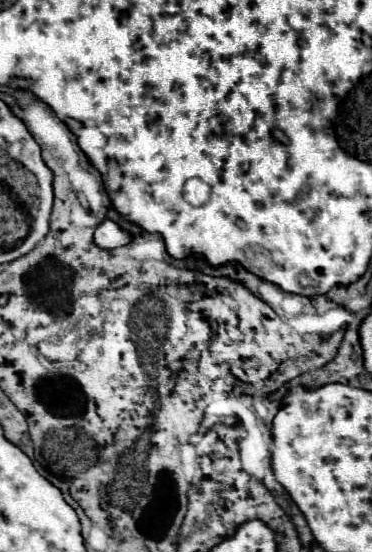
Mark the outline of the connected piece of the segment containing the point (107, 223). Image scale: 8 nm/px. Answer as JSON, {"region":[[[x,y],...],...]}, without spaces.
{"region":[[[109,218],[103,220],[95,230],[95,244],[101,248],[119,248],[129,244],[131,240],[133,240],[131,234]]]}

